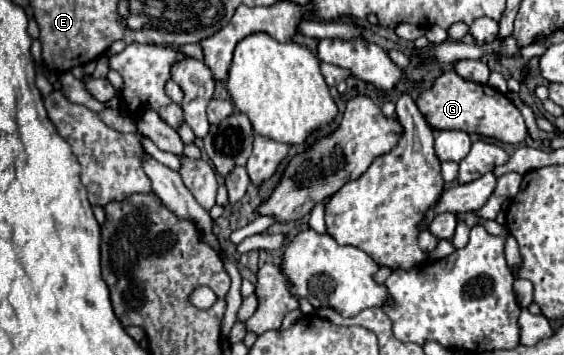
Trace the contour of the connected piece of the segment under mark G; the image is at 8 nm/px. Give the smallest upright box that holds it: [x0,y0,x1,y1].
[415,72,527,144]

